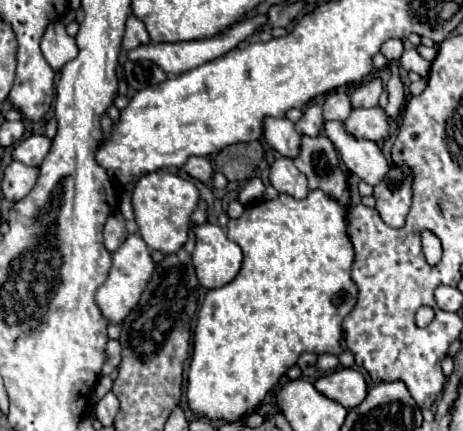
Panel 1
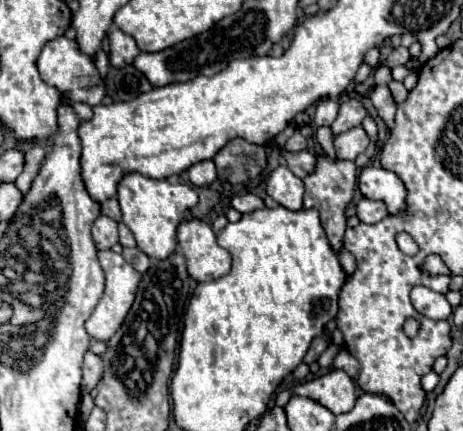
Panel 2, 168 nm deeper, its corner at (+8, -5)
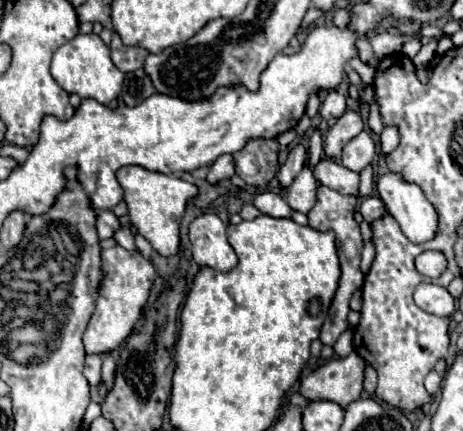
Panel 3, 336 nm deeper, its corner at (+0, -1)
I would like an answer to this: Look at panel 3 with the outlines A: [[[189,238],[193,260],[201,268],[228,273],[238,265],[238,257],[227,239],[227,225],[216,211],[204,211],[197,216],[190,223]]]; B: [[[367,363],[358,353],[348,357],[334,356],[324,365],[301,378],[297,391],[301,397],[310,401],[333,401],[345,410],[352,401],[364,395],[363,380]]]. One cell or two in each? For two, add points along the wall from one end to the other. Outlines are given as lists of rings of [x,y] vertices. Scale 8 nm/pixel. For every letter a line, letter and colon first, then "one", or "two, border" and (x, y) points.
A: one
B: one

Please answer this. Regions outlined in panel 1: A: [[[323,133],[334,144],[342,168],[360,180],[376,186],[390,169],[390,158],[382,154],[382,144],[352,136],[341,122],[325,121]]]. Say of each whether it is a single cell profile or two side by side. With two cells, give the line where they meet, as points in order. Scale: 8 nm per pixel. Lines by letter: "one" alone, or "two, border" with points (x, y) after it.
A: one

